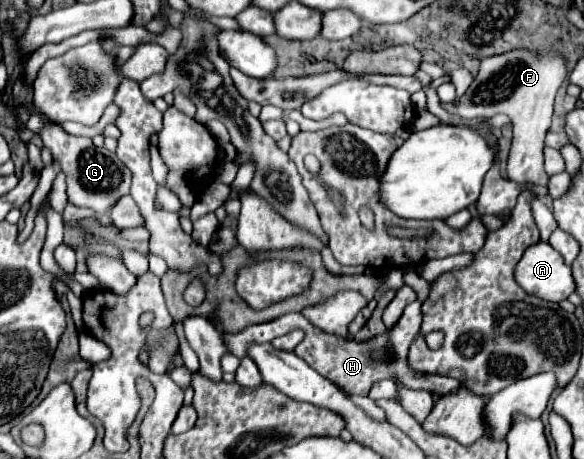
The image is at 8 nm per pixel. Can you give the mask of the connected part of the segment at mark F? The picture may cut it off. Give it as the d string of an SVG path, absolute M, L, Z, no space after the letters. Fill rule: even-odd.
M513 50L509 54L491 56L481 62L479 74L475 76L473 86L459 98L457 104L441 104L449 114L457 114L461 118L479 118L479 116L495 116L507 114L513 122L513 142L507 160L507 176L519 184L548 185L549 174L543 168L545 134L551 126L553 100L565 78L565 64L561 56L547 54L535 56L525 50ZM483 104L491 104L485 106ZM489 108L489 114L483 110Z

